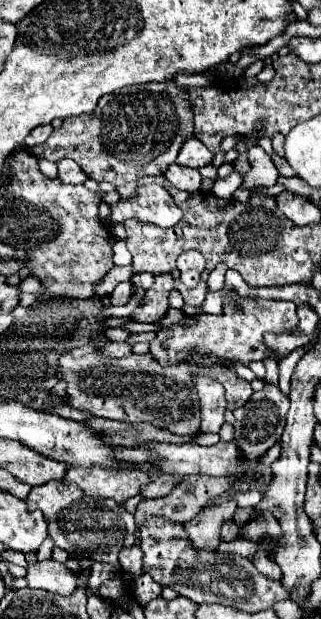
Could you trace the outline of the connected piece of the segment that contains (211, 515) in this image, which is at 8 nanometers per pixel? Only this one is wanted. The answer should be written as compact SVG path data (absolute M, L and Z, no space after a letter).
M223 501L215 507L209 507L201 511L195 519L185 523L185 533L195 545L195 549L217 549L221 539L219 539L219 527L223 521L233 517L233 511L237 507L237 501Z

